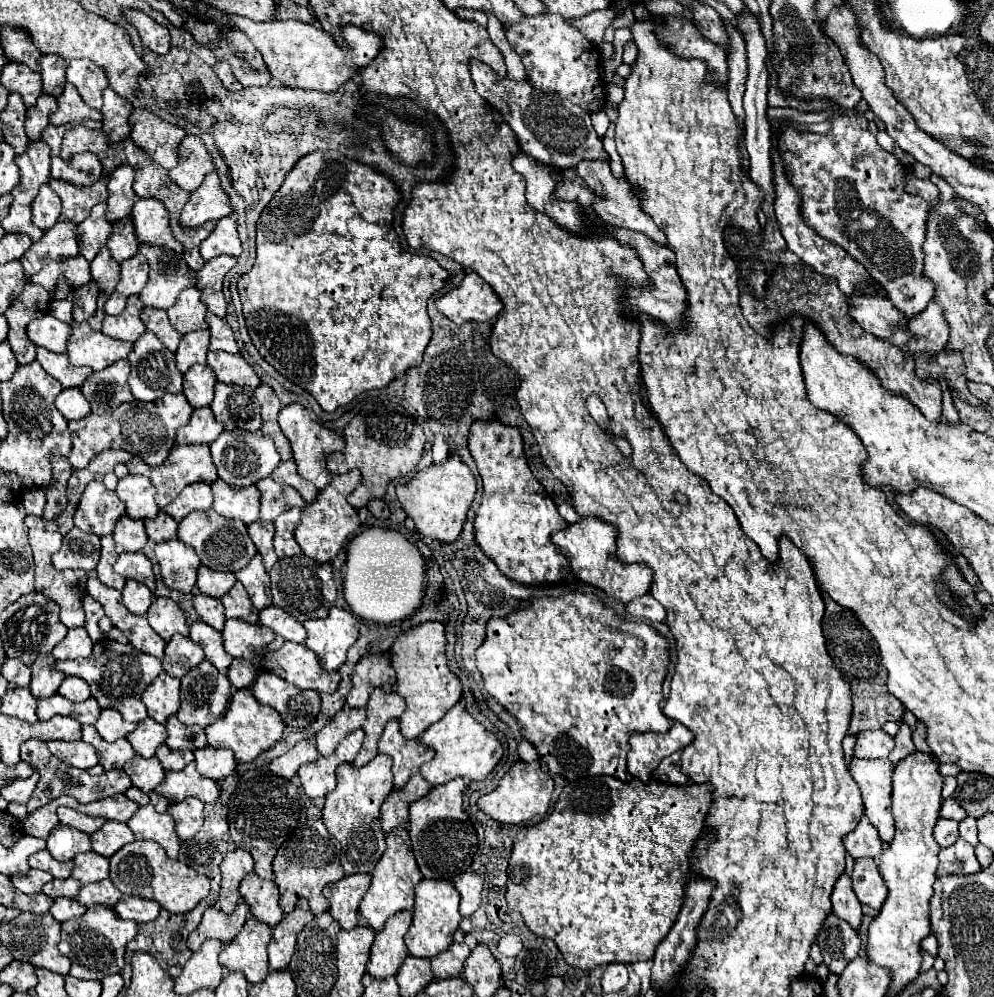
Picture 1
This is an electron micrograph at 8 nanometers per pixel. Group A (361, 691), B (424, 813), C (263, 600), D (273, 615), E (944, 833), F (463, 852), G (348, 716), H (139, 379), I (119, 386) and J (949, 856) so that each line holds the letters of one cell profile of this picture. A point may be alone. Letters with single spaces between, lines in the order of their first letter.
A
B F
C
D
E
G
H
I
J

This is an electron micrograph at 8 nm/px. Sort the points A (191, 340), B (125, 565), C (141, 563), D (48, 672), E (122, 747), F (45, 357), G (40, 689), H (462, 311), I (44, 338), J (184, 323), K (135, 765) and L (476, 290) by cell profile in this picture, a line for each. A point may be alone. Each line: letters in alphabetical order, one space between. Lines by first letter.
A
B C
D G
E
F
H L
I
J
K

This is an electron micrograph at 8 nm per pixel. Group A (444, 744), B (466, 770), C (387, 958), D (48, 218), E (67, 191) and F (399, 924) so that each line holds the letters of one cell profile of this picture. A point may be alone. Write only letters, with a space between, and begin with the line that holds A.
A B
C F
D
E

